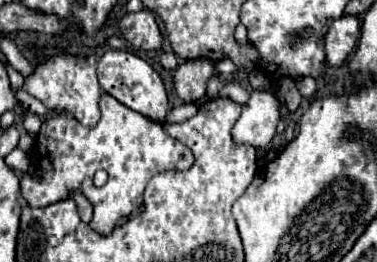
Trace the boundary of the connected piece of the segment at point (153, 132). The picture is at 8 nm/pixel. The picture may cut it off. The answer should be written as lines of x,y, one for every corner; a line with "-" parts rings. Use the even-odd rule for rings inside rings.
102,93
100,109
102,117
92,129
66,113
46,119
32,147
32,165
42,173
42,177
24,173
20,189
30,207
46,207
68,199
74,191
80,191
94,207
92,229
100,235
108,235
124,217
142,205
144,187
156,173
168,169
186,171
192,167
194,155
184,143
172,139
160,123
124,107
108,93
-
98,169
108,173
108,183
104,187
94,187
92,183

